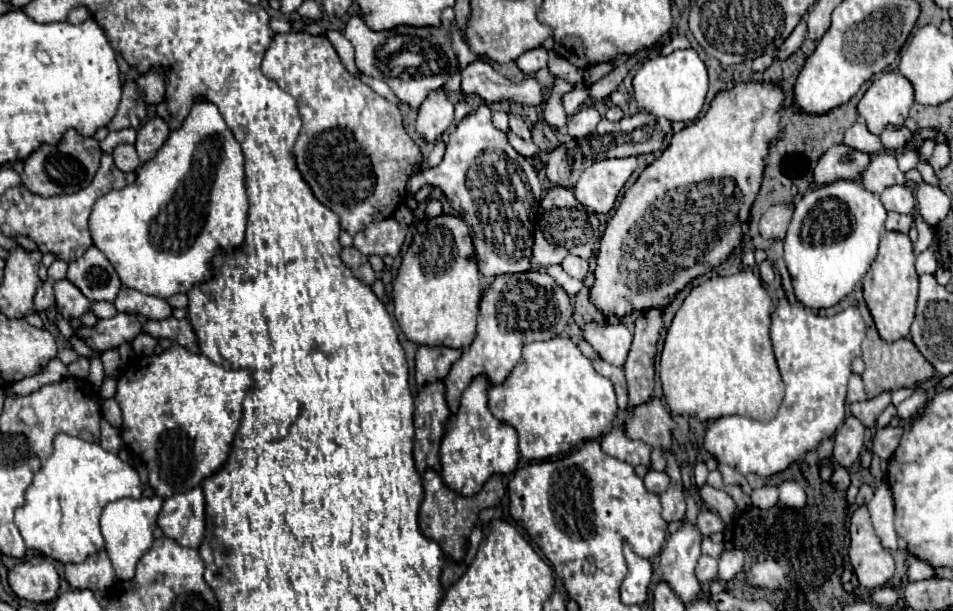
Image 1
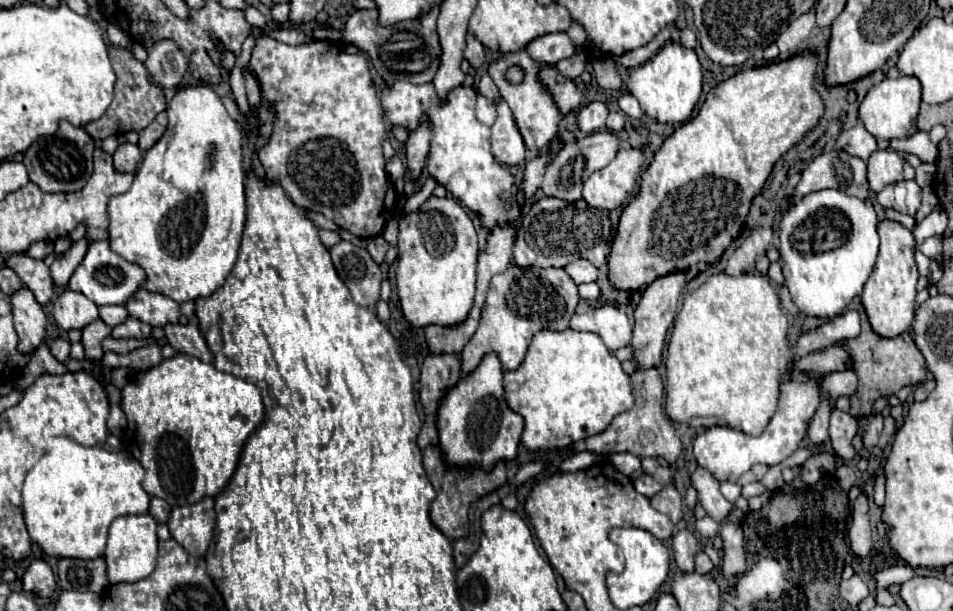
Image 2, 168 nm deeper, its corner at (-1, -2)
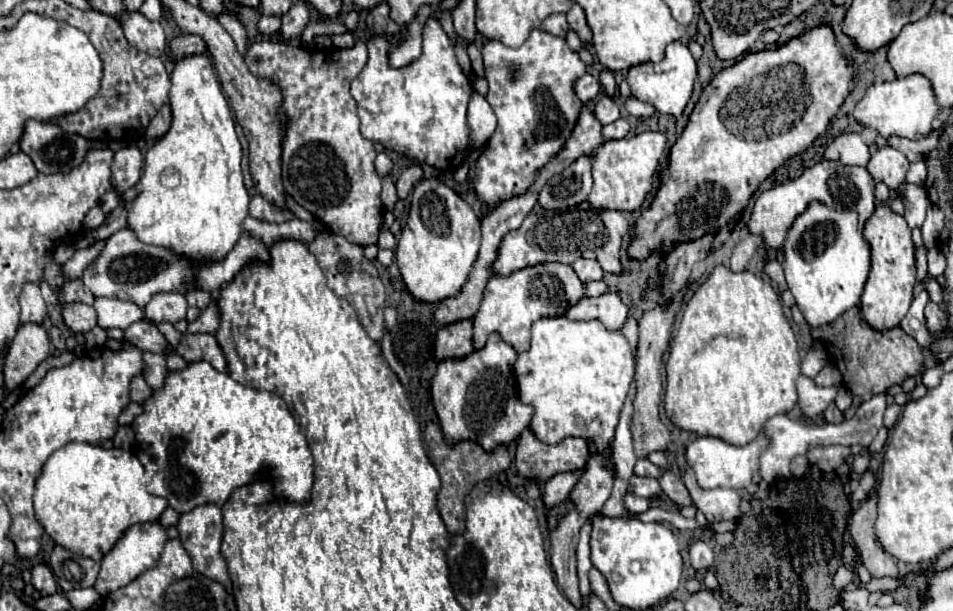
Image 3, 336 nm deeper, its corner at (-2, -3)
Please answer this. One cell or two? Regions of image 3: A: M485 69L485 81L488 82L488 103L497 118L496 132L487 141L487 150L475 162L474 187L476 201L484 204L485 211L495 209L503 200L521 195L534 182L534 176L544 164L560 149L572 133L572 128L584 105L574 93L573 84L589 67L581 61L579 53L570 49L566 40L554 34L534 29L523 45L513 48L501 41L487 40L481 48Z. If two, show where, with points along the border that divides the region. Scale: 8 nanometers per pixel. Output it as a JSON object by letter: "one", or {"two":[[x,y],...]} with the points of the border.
{"A":"one"}

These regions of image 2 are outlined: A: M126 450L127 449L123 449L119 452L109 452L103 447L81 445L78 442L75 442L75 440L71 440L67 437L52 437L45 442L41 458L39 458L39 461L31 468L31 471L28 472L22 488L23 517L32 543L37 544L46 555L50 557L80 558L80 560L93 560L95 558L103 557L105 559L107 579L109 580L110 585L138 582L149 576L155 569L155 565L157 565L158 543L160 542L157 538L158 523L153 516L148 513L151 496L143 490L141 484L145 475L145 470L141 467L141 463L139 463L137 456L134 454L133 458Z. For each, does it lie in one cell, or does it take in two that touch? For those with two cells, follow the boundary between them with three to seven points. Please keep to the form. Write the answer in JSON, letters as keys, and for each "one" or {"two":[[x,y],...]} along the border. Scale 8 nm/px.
{"A":{"two":[[147,513],[119,515],[108,527],[103,556]]}}

